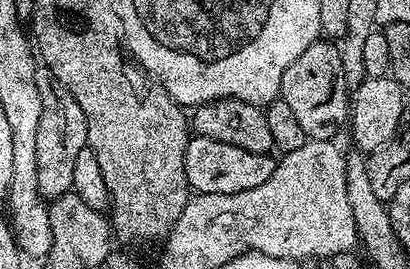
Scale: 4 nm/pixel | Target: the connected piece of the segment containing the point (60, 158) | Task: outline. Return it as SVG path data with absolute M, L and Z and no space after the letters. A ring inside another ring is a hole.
M47 67L38 68L35 87L39 87L41 96L39 135L35 135L35 165L39 175L41 196L52 199L72 190L75 158L79 155L79 151L87 148L87 123L71 91L67 91L67 87L63 87L63 83L59 83L59 79L55 79L55 75Z

